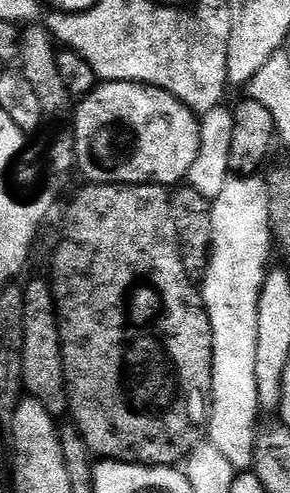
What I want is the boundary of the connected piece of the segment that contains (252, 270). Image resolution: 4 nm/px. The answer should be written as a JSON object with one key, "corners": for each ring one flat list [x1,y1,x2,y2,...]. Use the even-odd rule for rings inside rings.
{"corners":[[246,176,232,178,221,195,213,200,213,239,210,256,210,266,201,279,201,290,203,293,203,304,207,306,209,321,213,329,213,385,211,386,211,417,209,420,209,442,216,446,221,455,231,462,236,472,242,473,255,465,255,440,257,438,257,426,255,418,261,414,259,398,257,397,257,333,259,321,259,298,263,293,263,283,267,279,267,272,271,259,271,243,273,247,273,232,271,229,271,193,267,182,260,176]]}

